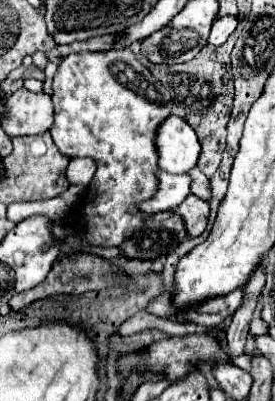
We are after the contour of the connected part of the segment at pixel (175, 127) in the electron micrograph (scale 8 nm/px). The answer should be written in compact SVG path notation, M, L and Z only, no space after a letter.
M169 115L157 129L155 137L159 167L169 173L187 173L197 165L201 145L195 131L185 119Z

